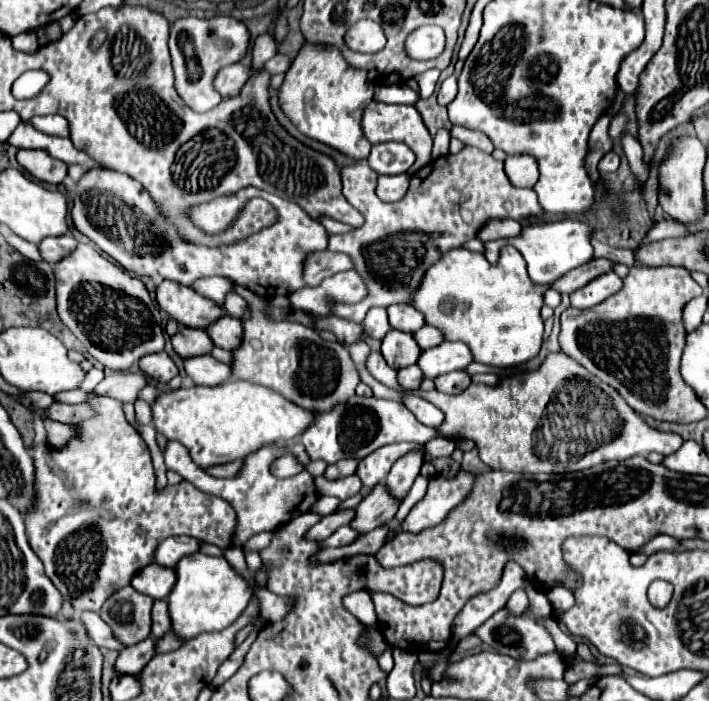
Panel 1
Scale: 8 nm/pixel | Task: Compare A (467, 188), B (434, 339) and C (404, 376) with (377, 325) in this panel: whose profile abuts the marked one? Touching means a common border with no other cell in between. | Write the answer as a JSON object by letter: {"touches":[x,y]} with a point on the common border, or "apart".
{"A":{"touches":[368,311]},"B":"apart","C":"apart"}

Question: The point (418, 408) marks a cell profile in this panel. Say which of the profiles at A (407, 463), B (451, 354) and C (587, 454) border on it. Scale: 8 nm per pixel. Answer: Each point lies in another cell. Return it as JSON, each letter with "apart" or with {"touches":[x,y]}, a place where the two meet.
{"A":"apart","B":"apart","C":{"touches":[427,401]}}

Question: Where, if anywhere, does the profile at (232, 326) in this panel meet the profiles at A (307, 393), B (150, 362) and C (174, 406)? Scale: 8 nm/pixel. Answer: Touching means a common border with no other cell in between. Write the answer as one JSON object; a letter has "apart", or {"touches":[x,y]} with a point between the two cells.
{"A":{"touches":[241,335]},"B":"apart","C":"apart"}

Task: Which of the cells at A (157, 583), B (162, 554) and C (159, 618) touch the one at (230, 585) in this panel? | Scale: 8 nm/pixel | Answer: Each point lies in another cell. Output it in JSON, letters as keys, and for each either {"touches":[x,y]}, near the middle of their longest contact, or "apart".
{"A":{"touches":[174,582]},"B":{"touches":[183,557]},"C":{"touches":[168,614]}}

